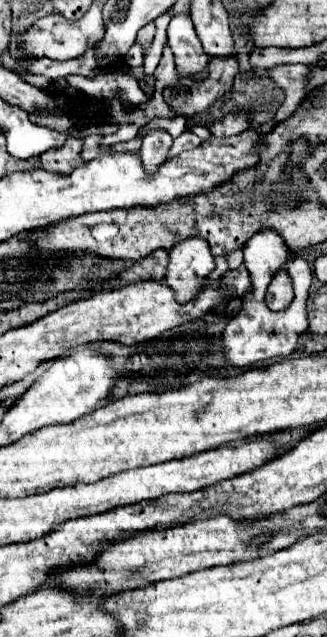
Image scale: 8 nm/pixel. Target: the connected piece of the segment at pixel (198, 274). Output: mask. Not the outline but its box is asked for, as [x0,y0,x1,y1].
[165,239,215,303]

